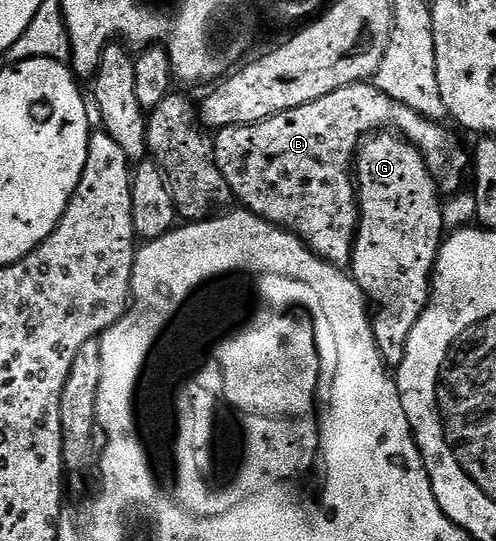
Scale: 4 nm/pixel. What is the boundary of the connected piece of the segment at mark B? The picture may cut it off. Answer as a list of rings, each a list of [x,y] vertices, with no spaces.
[[[363,83],[340,87],[340,91],[332,91],[332,95],[316,99],[316,103],[304,103],[304,107],[284,111],[255,125],[217,130],[213,138],[214,158],[224,179],[228,179],[228,187],[245,208],[299,237],[321,261],[335,267],[346,267],[354,253],[354,237],[358,233],[358,194],[352,170],[363,140],[379,131],[393,131],[401,135],[421,153],[439,190],[443,194],[454,195],[463,188],[462,180],[465,177],[467,180],[468,153],[444,126],[412,111],[412,107],[404,107],[404,103],[396,103],[396,99],[384,95],[373,83]]]

